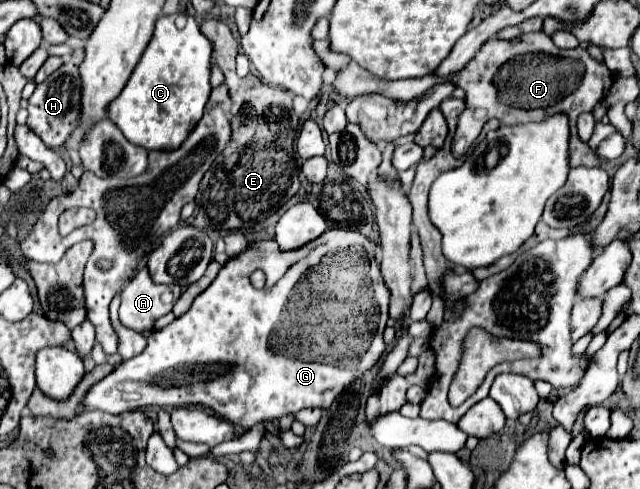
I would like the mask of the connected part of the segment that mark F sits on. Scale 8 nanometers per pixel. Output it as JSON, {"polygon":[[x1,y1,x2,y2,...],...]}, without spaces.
{"polygon":[[526,33,516,39,488,39,480,53,464,67,464,73,448,77,466,91,466,108,458,118,456,137,452,141,452,155,464,157,470,145,480,135,484,123,492,117,504,125,518,125,528,121,542,121,552,113,568,113,572,133,572,167,600,167,600,161,578,137,576,119,580,113,592,111,612,89,614,73,596,61,586,49,558,49,546,33]]}

